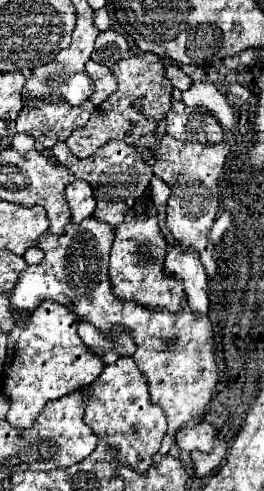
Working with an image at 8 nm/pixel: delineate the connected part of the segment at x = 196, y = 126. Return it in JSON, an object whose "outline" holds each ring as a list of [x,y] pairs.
{"outline":[[[172,102],[172,110],[166,114],[166,132],[172,138],[184,142],[218,144],[224,140],[224,132],[214,114],[202,106],[186,106],[184,102]]]}

